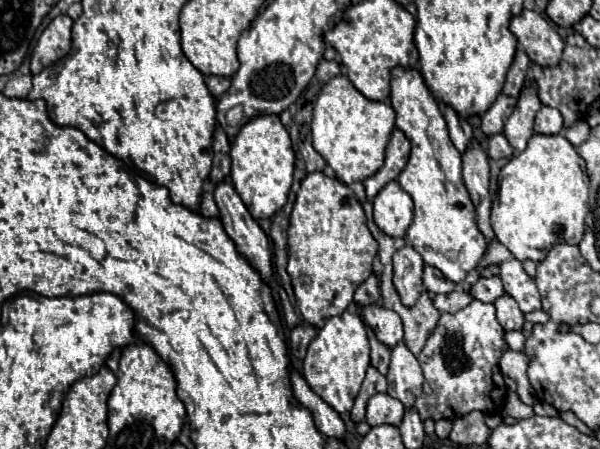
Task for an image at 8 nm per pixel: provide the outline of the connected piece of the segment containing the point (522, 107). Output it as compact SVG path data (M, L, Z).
M536 85L524 87L518 103L510 115L510 119L506 121L502 135L508 139L508 143L516 149L516 151L524 151L528 139L532 137L532 125L534 125L534 117L538 113L538 109L542 107L538 95L536 95Z

